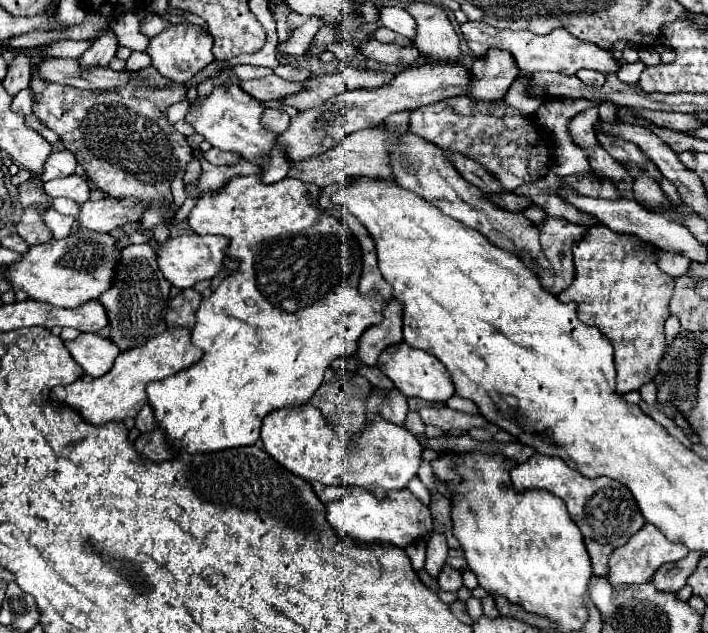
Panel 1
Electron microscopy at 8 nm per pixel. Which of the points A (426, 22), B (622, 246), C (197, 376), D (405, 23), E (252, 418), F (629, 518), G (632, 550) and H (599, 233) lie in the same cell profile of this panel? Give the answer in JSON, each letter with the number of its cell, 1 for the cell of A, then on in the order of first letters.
{"A":1,"B":2,"C":3,"D":4,"E":3,"F":5,"G":6,"H":2}

